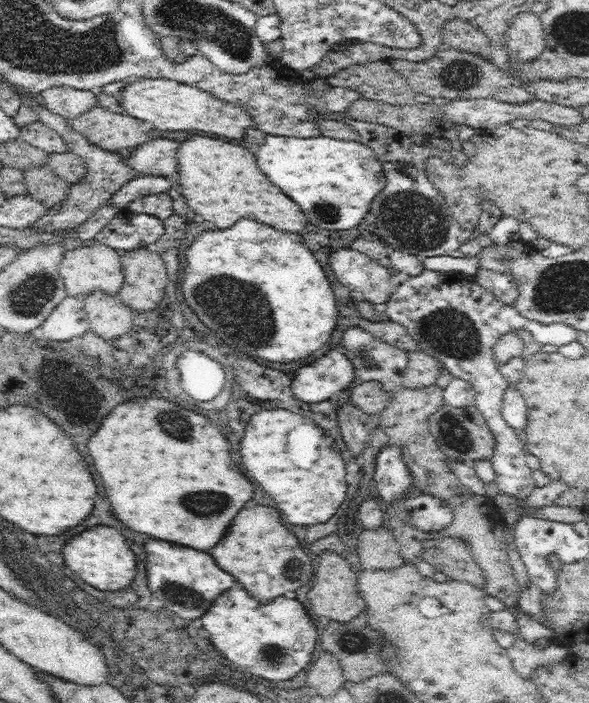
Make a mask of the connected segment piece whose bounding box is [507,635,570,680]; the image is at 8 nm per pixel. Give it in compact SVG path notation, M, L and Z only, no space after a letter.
M518 635L516 644L507 648L507 655L510 657L512 668L524 680L527 680L530 673L541 664L562 660L567 654L570 654L568 647L553 643L546 650L536 650L520 635Z

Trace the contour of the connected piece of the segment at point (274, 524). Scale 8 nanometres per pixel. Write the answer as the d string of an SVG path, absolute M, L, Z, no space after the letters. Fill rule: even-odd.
M270 506L242 508L230 522L226 534L212 546L212 556L224 572L232 574L262 604L288 590L296 590L312 576L310 562L298 540L280 524L276 508Z

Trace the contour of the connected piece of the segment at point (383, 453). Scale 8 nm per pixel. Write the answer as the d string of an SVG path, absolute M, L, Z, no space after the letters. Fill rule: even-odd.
M386 443L377 450L374 466L373 478L376 481L377 495L392 504L406 500L411 480L400 448Z

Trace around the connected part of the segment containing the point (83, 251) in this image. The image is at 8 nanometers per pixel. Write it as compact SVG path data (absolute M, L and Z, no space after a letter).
M96 239L65 248L58 267L67 294L83 296L94 289L102 289L107 293L116 294L123 283L121 257L116 251L117 249L98 242Z

